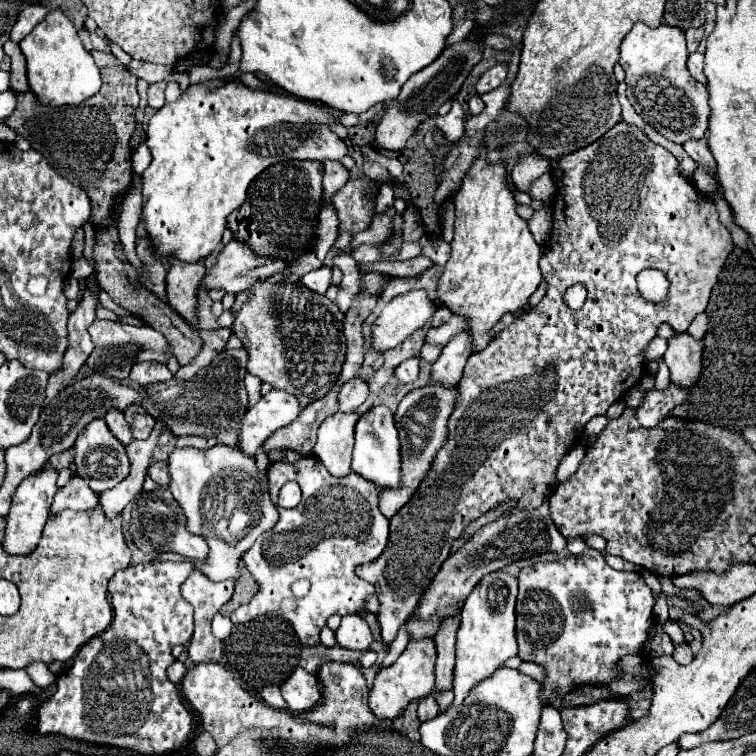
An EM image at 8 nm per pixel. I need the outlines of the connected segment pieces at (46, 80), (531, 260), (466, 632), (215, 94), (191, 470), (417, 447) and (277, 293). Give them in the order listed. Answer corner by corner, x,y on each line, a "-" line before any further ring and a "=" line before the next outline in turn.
59,10
49,12
43,24
37,24
29,32
29,36
21,40
19,46
27,60
29,90
35,94
39,104
45,106
81,104
101,88
99,68
95,66
91,54
83,48
77,30
63,12
=
513,130
489,136
489,144
479,148
479,158
473,162
453,198
455,234
451,256
437,284
437,300
467,320
467,332
473,336
473,352
481,352
493,340
491,330
505,314
515,314
527,306
531,294
543,280
539,268
541,246
533,240
527,222
515,214
517,202
503,184
505,166
503,162
485,162
489,150
501,148
497,138
511,134
=
491,572
481,578
481,582
471,590
461,608
461,624
457,630
457,662
453,678
454,698
451,705
458,706
467,696
473,684
489,678
503,662
517,656
515,640
515,598
517,598
517,578
507,572
=
221,80
189,86
177,102
157,110
147,124
147,146
153,160
141,174
141,220
155,254
159,258
179,258
189,264
203,262
219,246
227,228
227,216
245,202
247,188
261,170
293,158
341,160
347,154
347,144
329,130
331,120
339,120
339,114
321,104
275,92
249,90
239,82
223,84
=
223,444
207,450
175,448
169,456
169,472
169,490
187,518
187,530
207,538
209,556
195,568
213,582
237,580
237,564
241,556
279,520
279,512
269,496
267,476
255,466
253,456
245,454
237,446
231,448
=
427,384
425,388
409,392
395,412
395,426
401,440
401,484
395,490
381,490
379,492
379,510
385,518
393,518
401,506
409,502
409,496
417,490
417,484
425,478
433,456
439,452
441,444
445,442
445,424
453,412
453,400
457,396
457,388
441,388
439,384
=
281,272
265,284
253,284
249,292
241,292
233,304
233,334
243,340
249,352
247,372
275,390
293,394
305,408
323,398
339,380
345,362
343,312
327,296
309,292
291,272

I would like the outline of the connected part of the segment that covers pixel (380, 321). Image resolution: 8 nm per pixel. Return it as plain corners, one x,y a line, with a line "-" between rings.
411,290
407,294
401,294
397,298
393,298
385,308
383,312
377,316
377,320
373,322
373,328
371,328
371,346
377,350
377,352
387,352
395,346
399,346
407,336
411,336
411,332
419,330
425,320
429,320
435,312
435,304
431,304
431,300
427,298
427,292
425,290

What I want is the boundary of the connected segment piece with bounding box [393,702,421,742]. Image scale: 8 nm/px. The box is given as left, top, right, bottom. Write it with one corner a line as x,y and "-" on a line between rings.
413,702
407,710
405,710
405,716
397,718
393,722
393,730
399,732
401,736
409,738
411,742
419,742
419,718
417,718
417,702

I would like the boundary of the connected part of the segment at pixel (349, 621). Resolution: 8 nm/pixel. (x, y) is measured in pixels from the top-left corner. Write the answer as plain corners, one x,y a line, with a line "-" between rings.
357,614
345,616
341,620
341,626
335,630
335,638
339,646
349,650
367,650
369,644
373,642
367,622

